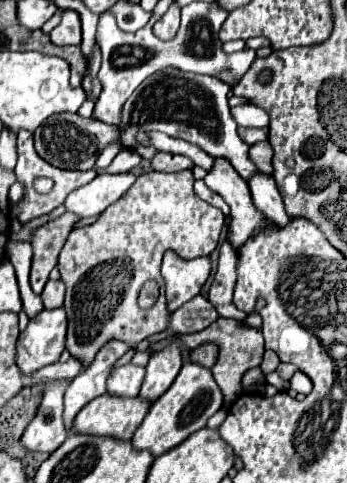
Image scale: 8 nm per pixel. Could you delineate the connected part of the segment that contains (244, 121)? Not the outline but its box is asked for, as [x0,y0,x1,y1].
[231,106,269,128]

